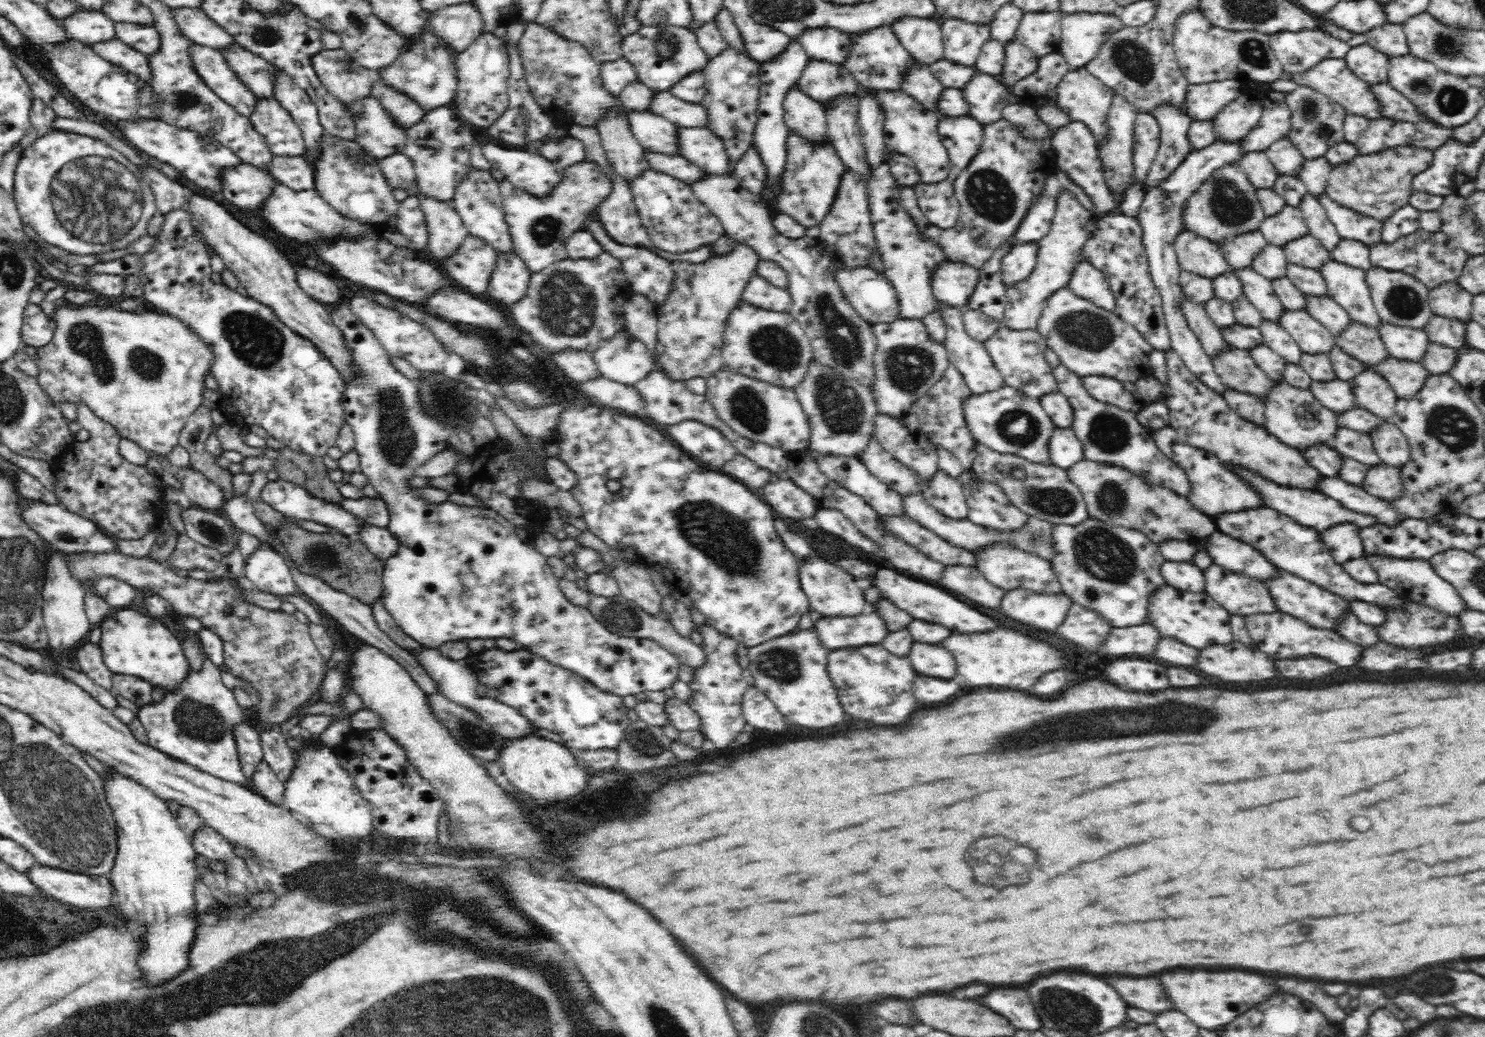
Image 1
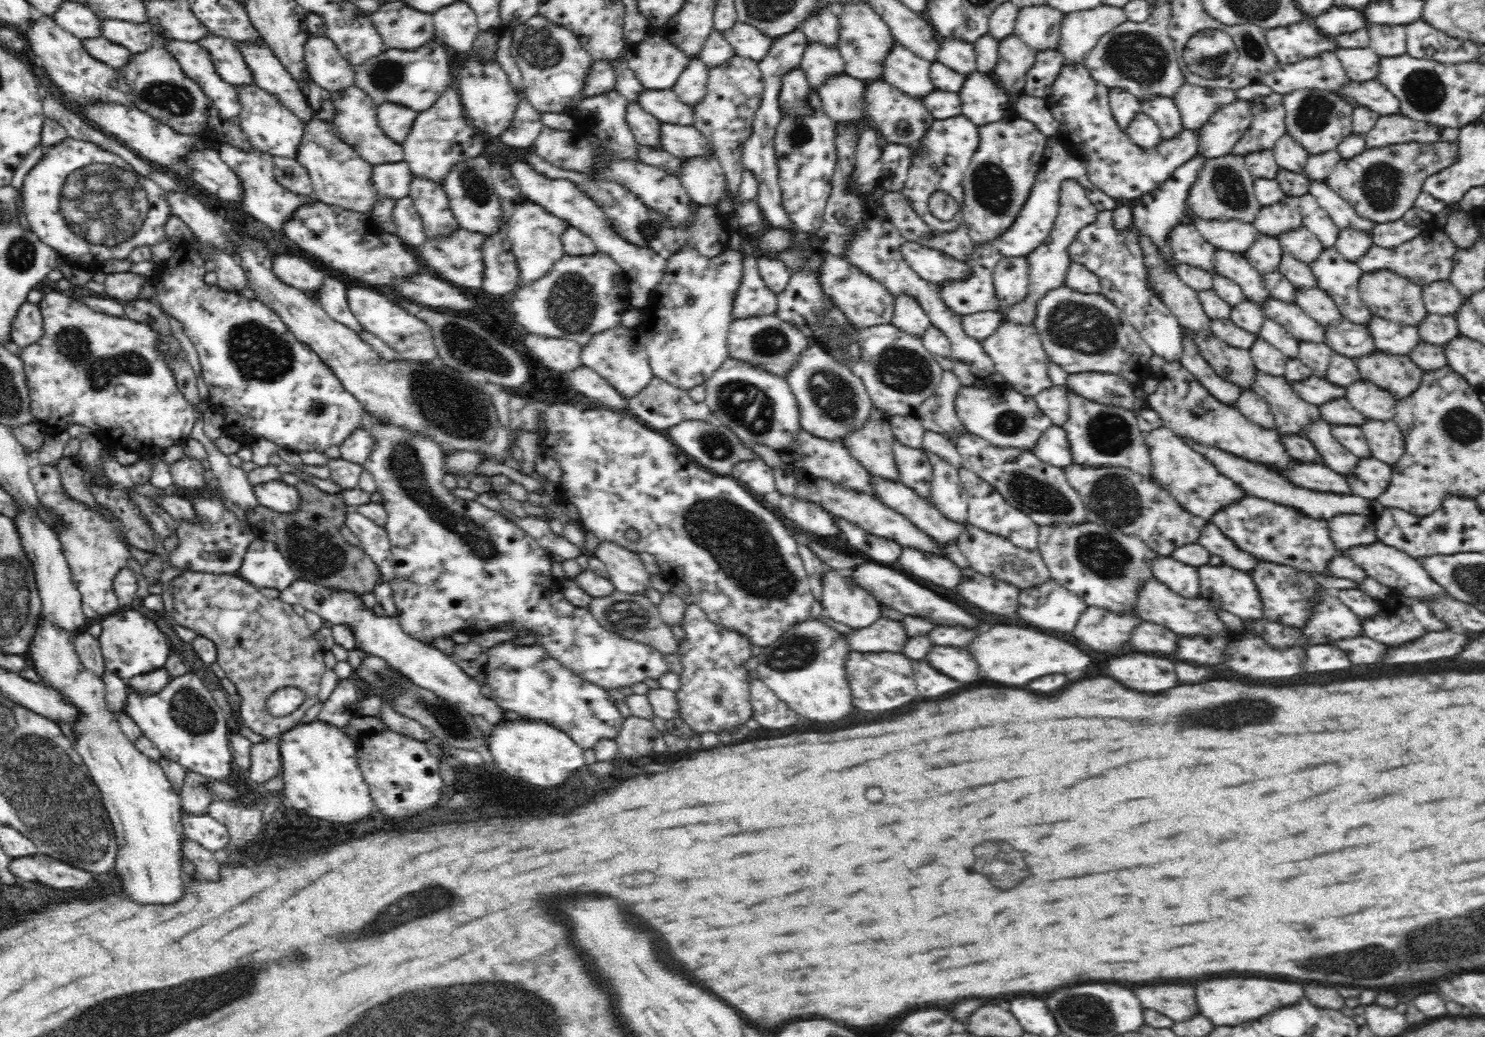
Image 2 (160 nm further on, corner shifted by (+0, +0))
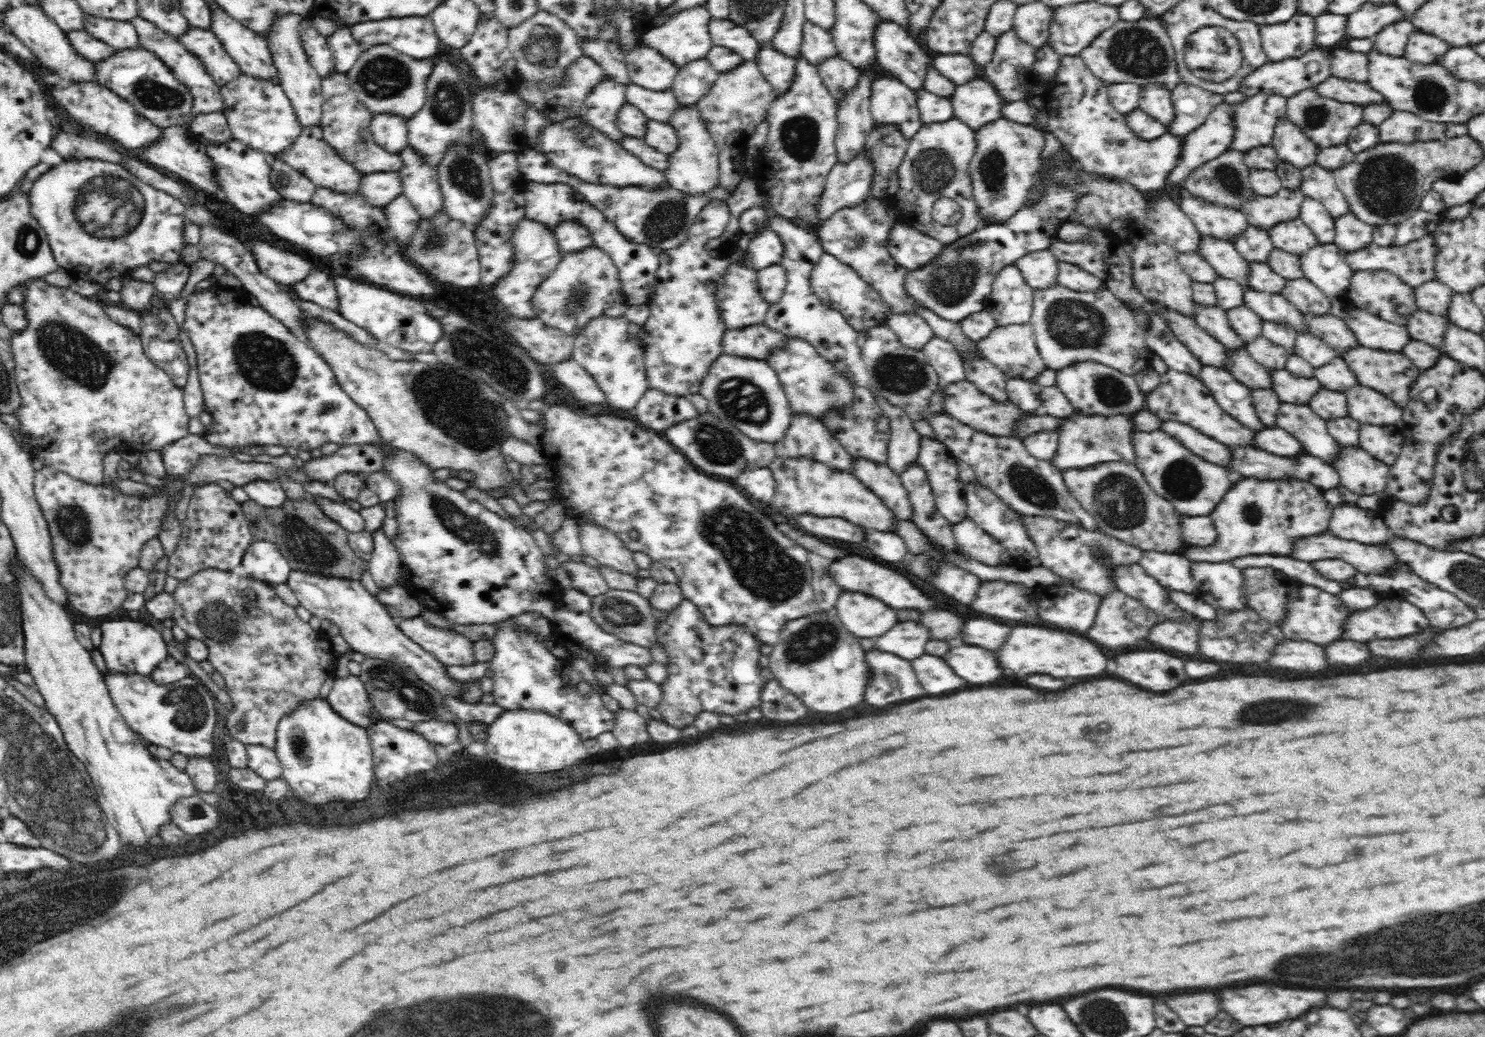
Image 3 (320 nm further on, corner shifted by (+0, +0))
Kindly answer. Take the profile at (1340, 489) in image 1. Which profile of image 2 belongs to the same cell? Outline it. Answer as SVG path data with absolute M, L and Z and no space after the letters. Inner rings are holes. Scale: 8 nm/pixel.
M1293 464L1290 466L1292 472L1288 474L1290 482L1302 486L1302 488L1310 488L1310 490L1324 490L1324 492L1334 492L1334 494L1342 494L1342 496L1352 496L1352 487L1348 486L1345 476L1336 474L1330 467L1326 465L1318 466L1318 464Z

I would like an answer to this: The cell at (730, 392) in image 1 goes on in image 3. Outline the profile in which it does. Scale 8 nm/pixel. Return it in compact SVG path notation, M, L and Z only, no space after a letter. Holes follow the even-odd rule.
M722 354L706 374L699 392L708 399L706 412L735 423L755 442L778 445L792 424L794 412L778 373L767 361Z

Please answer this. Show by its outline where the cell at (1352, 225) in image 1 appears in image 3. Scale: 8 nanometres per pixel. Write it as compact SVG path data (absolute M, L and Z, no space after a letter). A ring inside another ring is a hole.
M1318 164L1301 170L1300 191L1309 198L1320 202L1332 217L1342 218L1351 212L1349 203L1338 191L1332 171L1326 171Z

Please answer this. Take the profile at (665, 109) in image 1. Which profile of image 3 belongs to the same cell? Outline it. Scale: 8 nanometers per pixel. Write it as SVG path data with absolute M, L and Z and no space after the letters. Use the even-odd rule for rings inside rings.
M630 84L626 87L625 93L627 102L636 105L653 121L669 123L673 120L674 113L682 106L671 88L655 91Z

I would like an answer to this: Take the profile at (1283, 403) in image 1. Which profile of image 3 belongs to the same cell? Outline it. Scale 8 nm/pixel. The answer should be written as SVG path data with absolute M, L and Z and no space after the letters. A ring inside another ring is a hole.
M1245 348L1230 350L1230 368L1226 370L1251 390L1274 389L1271 370L1258 364Z

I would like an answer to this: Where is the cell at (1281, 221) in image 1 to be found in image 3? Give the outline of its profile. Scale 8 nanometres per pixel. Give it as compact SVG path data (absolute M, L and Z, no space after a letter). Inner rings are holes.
M1282 188L1277 196L1257 196L1240 210L1246 215L1249 225L1268 231L1274 226L1297 220L1305 198L1300 190Z

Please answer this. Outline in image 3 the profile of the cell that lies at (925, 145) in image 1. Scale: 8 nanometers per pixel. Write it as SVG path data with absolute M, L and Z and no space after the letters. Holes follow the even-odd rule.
M886 76L874 78L870 90L870 110L874 122L881 126L892 125L906 140L912 140L924 126L915 90Z

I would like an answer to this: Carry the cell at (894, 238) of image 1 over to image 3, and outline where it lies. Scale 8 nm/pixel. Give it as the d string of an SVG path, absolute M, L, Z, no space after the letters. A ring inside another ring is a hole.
M914 311L893 313L886 320L886 325L894 330L904 345L914 349L922 349L934 336L932 327L926 319Z

